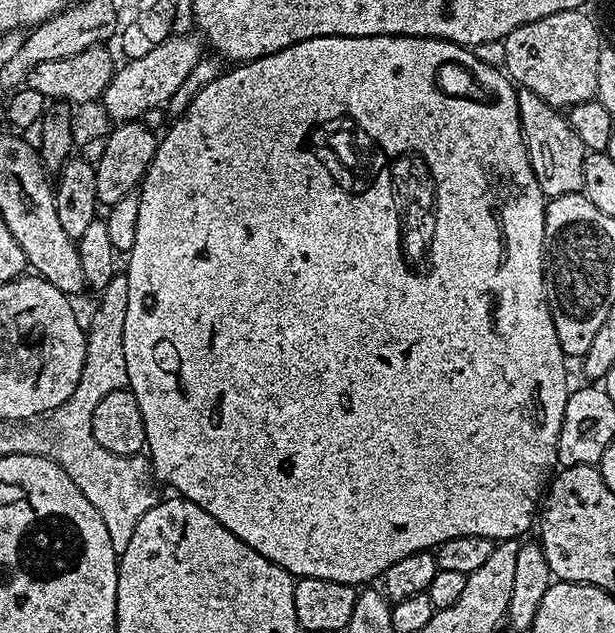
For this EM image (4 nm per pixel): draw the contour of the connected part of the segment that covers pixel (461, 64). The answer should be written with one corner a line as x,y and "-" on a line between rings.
373,35
373,36
372,36
372,37
314,37
314,38
313,38
313,39
305,39
305,40
304,40
304,41
302,41
302,42
301,42
301,43
297,43
297,44
296,44
296,45
290,45
290,46
289,46
289,47
285,47
285,48
284,48
284,49
282,49
282,50
281,50
281,51
277,51
277,52
276,52
276,53
274,53
274,54
273,54
273,55
265,55
265,56
264,56
264,57
262,57
262,58
261,58
261,59
257,59
257,60
256,60
256,61
244,61
244,62
242,62
242,63
239,63
239,64
236,64
236,65
235,65
235,66
234,66
234,67
231,67
231,68
228,68
228,69
227,69
227,70
226,70
226,71
224,71
224,72
223,72
223,74
222,74
222,75
221,75
221,76
220,76
220,77
218,77
218,78
217,78
217,79
213,79
213,83
209,83
209,87
205,87
205,88
204,88
204,89
203,89
203,90
201,90
201,92
200,92
200,93
199,93
199,94
197,94
197,96
196,96
196,97
195,97
195,98
194,98
194,99
193,99
193,103
189,103
189,107
188,107
188,108
187,108
187,110
186,110
186,111
184,111
184,113
183,113
183,114
182,114
182,115
181,115
181,116
179,116
179,117
177,117
177,118
174,118
174,121
173,121
173,124
175,124
175,126
173,126
173,127
172,127
172,129
171,129
171,130
169,130
169,131
168,131
168,133
167,133
167,134
165,134
165,135
164,135
164,137
161,137
161,140
160,140
160,141
159,141
159,142
158,142
158,144
156,144
156,147
155,147
155,154
154,154
154,155
153,155
153,159
152,159
152,160
151,160
151,165
150,165
150,166
149,166
149,168
148,168
148,169
147,169
147,173
146,173
146,175
144,175
144,177
143,177
143,180
142,180
142,182
141,182
141,188
140,188
140,189
139,189
139,190
138,190
138,195
139,195
139,210
138,210
138,211
137,211
137,239
136,239
136,241
135,241
135,242
133,242
133,247
132,247
132,248
131,248
131,251
130,251
130,254
129,254
129,256
128,256
128,257
127,257
127,258
126,258
126,261
127,261
127,260
128,260
128,261
127,261
127,270
125,270
125,276
126,276
126,279
127,279
127,282
128,282
128,283
129,283
129,308
128,308
128,309
127,309
127,310
125,310
125,335
124,335
124,336
123,336
123,338
124,338
124,339
125,339
125,371
126,371
126,372
127,372
127,383
128,383
128,386
129,386
129,388
130,388
130,391
131,391
131,394
133,394
133,395
134,395
134,397
135,397
135,398
136,398
136,399
137,399
137,407
141,407
141,415
142,415
142,416
143,416
143,418
144,418
144,419
145,419
145,435
146,435
146,436
147,436
147,448
146,448
146,452
147,452
147,453
148,453
148,454
149,454
149,460
150,460
150,463
151,463
151,467
152,467
152,470
153,470
153,473
154,473
154,476
155,476
155,477
156,477
156,478
158,478
158,480
159,480
159,477
160,477
160,479
161,479
161,480
163,480
163,481
164,481
164,483
165,483
165,484
167,484
167,485
172,485
172,487
173,487
173,488
175,488
175,489
172,489
172,490
174,490
174,492
175,492
175,493
176,493
176,494
178,494
178,496
180,496
180,497
182,497
182,498
184,498
184,499
186,499
186,500
189,500
189,501
192,501
192,503
194,503
194,505
196,505
196,506
197,506
197,507
201,507
201,508
202,508
202,509
204,509
204,510
205,510
205,512
206,512
206,513
208,513
208,514
209,514
209,515
213,515
213,519
217,519
217,523
221,523
221,524
222,524
222,525
223,525
223,526
224,526
224,527
225,527
225,528
227,528
227,529
228,529
228,530
229,530
229,532
231,532
231,533
232,533
232,534
233,534
233,535
237,535
237,539
241,539
241,540
242,540
242,541
244,541
244,543
246,543
246,544
247,544
247,545
248,545
248,546
249,546
249,547
253,547
253,551
257,551
257,552
258,552
258,553
260,553
260,554
261,554
261,555
265,555
265,559
269,559
269,560
270,560
270,561
272,561
272,562
273,562
273,563
277,563
277,564
278,564
278,565
280,565
280,567
282,567
282,569
283,569
283,570
285,570
285,572
286,572
286,573
290,573
290,574
291,574
291,576
292,576
292,577
294,577
294,578
296,578
296,579
298,579
298,578
301,578
301,577
312,577
312,578
313,578
313,579
329,579
329,580
330,580
330,581
332,581
332,582
333,582
333,583
345,583
345,584
346,584
346,585
353,585
353,586
356,586
356,587
363,587
363,586
366,586
366,585
367,585
367,584
368,584
368,583
371,583
371,582
374,582
374,581
371,581
371,580
373,580
373,579
374,579
374,577
375,577
375,580
376,580
376,579
379,579
379,578
382,578
382,575
383,575
383,572
385,572
385,571
386,571
386,569
388,569
388,568
389,568
389,567
393,567
393,563
397,563
397,559
405,559
405,555
413,555
413,554
414,554
414,553
425,553
425,552
428,552
428,551
431,551
431,550
434,550
434,549
435,549
435,548
436,548
436,547
437,547
437,546
438,546
438,545
440,545
440,544
441,544
441,543
445,543
445,542
446,542
446,541
448,541
448,540
449,540
449,539
453,539
453,538
454,538
454,537
456,537
456,536
457,536
457,535
481,535
481,536
482,536
482,537
484,537
484,538
485,538
485,539
489,539
489,540
490,540
490,541
494,541
494,542
496,542
496,543
498,543
498,542
501,542
501,541
513,541
513,540
516,540
516,539
519,539
519,538
522,538
522,537
523,537
523,536
521,536
521,535
522,535
522,533
523,533
523,532
525,532
525,531
526,531
526,529
527,529
527,528
529,528
529,527
530,527
530,525
531,525
531,528
532,528
532,525
533,525
533,522
534,522
534,521
535,521
535,520
536,520
536,517
537,517
537,506
538,506
538,505
539,505
539,504
540,504
540,501
541,501
541,494
542,494
542,493
543,493
543,492
544,492
544,489
545,489
545,486
546,486
546,485
547,485
547,484
548,484
548,481
549,481
549,478
550,478
550,477
551,477
551,476
552,476
552,473
553,473
553,470
554,470
554,469
555,469
555,468
556,468
556,465
557,465
557,462
558,462
558,460
559,460
559,452
558,452
558,451
557,451
557,443
558,443
558,442
559,442
559,436
560,436
560,435
561,435
561,423
562,423
562,422
563,422
563,416
564,416
564,415
565,415
565,403
566,403
566,402
567,402
567,395
568,395
568,392
569,392
569,386
567,386
567,365
569,365
569,361
568,361
568,358
566,358
566,357
564,357
564,355
563,355
563,352
562,352
562,351
561,351
561,343
560,343
560,342
559,342
559,340
558,340
558,339
557,339
557,331
556,331
556,330
555,330
555,328
554,328
554,327
553,327
553,319
552,319
552,318
551,318
551,308
550,308
550,307
549,307
549,306
548,306
548,305
547,305
547,285
546,285
546,283
545,283
545,282
543,282
543,258
544,258
544,256
545,256
545,254
544,254
544,251
543,251
543,244
544,244
544,243
545,243
545,211
546,211
546,210
547,210
547,201
546,201
546,200
545,200
545,198
544,198
544,195
543,195
543,192
542,192
542,191
541,191
541,187
540,187
540,186
539,186
539,184
538,184
538,183
537,183
537,179
536,179
536,178
535,178
535,176
534,176
534,175
533,175
533,167
532,167
532,166
531,166
531,164
530,164
530,163
529,163
529,155
528,155
528,154
527,154
527,145
526,145
526,144
525,144
525,142
524,142
524,141
523,141
523,128
522,128
522,127
521,127
521,123
520,123
520,122
519,122
519,94
518,94
518,92
517,92
517,89
516,89
516,86
515,86
515,85
514,85
514,84
513,84
513,82
512,82
512,80
511,80
511,78
510,78
510,77
508,77
508,76
507,76
507,74
506,74
506,72
504,72
504,70
503,70
503,69
502,69
502,68
499,68
499,69
494,69
494,67
493,67
493,66
491,66
491,65
486,65
486,63
485,63
485,62
483,62
483,61
482,61
482,59
481,59
481,58
479,58
479,57
478,57
478,55
477,55
477,54
475,54
475,53
478,53
478,52
475,52
475,51
472,51
472,50
471,50
471,49
470,49
470,48
467,48
467,47
464,47
464,46
461,46
461,45
455,45
455,44
453,44
453,43
452,43
452,42
451,42
451,41
442,41
442,40
441,40
441,39
437,39
437,38
436,38
436,37
390,37
390,36
389,36
389,35

